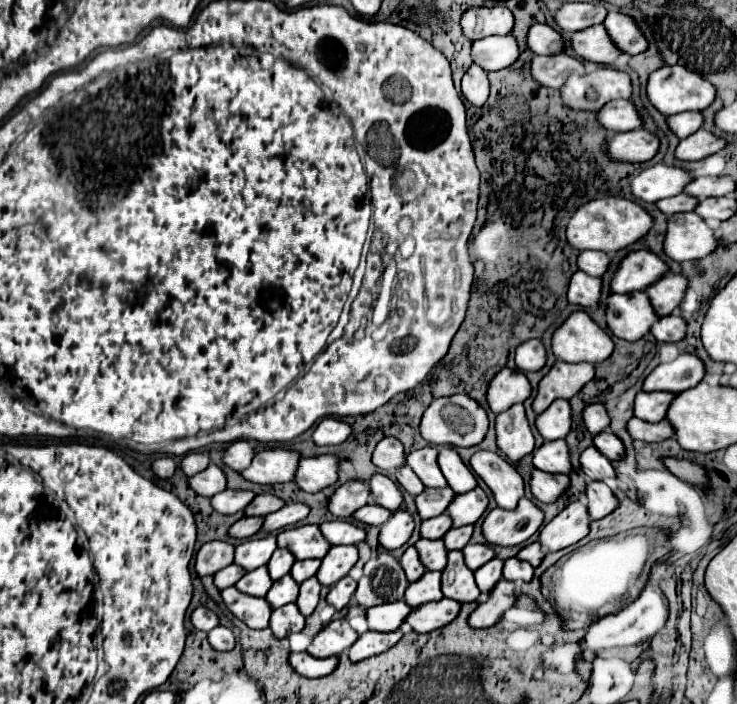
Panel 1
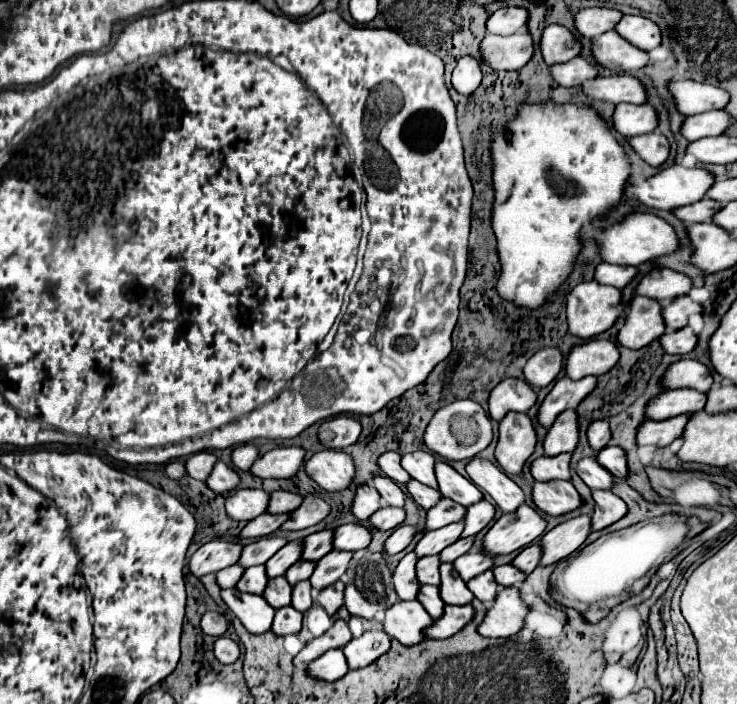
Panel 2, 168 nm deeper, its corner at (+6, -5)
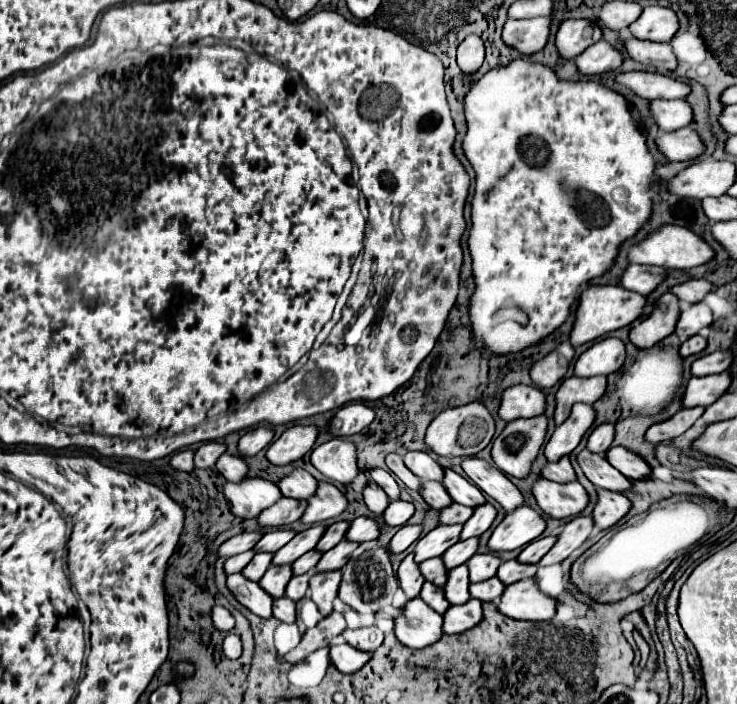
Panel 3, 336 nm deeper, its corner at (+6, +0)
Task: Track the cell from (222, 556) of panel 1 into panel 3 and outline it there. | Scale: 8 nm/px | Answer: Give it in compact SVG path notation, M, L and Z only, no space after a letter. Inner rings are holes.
M254 531L254 533L240 533L232 539L228 539L226 543L220 545L218 549L218 555L220 557L232 557L232 555L238 555L238 553L244 553L248 549L254 547L254 543L258 543L262 539L262 533Z

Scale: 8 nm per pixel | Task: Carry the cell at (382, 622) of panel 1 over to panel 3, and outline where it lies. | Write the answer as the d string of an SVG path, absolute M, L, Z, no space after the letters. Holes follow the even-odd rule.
M420 597L408 601L404 615L396 619L396 637L410 649L424 649L442 635L442 615L428 607Z

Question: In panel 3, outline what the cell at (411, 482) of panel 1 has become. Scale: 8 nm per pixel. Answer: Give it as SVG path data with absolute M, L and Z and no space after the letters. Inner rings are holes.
M424 481L422 483L422 497L424 497L424 501L432 507L432 509L444 509L444 507L448 507L450 503L452 503L452 497L448 495L448 491L444 489L444 485L442 483L438 483L438 481Z

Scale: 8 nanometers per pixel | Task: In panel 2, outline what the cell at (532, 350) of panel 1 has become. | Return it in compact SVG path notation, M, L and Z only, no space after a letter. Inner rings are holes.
M542 348L538 350L524 366L524 376L528 384L534 386L548 386L562 368L562 354L556 348Z

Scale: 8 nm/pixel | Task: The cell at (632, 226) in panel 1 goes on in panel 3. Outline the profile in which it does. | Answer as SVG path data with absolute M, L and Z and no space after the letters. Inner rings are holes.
M664 225L662 229L658 229L656 233L652 233L648 239L644 239L640 245L634 245L632 251L628 253L632 263L642 263L642 265L658 265L658 267L666 267L666 269L678 269L678 271L688 271L692 267L698 265L706 265L710 263L716 253L714 249L702 239L698 237L694 231L686 229L686 227L678 227L678 225Z

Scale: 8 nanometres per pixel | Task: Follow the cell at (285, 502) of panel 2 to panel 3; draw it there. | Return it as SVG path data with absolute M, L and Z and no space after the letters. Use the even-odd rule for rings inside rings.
M294 469L290 475L284 475L278 481L278 487L284 497L292 499L310 499L312 493L316 493L318 481L304 469Z

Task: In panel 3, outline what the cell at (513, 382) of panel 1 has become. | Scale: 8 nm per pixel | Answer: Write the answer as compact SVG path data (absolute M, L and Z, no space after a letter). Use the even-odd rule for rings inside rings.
M514 385L504 391L498 415L510 423L514 419L530 419L546 411L546 397L538 387Z

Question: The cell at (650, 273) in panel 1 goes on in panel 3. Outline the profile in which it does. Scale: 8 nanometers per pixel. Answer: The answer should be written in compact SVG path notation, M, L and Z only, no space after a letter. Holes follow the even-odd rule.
M690 279L682 285L672 287L672 293L684 303L684 307L690 307L692 303L704 301L704 297L714 289L714 285L708 279Z

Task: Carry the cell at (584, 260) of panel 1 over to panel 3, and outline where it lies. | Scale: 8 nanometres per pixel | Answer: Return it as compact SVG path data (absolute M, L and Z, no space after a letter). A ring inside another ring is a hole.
M630 265L622 275L622 287L632 289L632 291L648 297L664 279L666 279L666 269L664 267Z

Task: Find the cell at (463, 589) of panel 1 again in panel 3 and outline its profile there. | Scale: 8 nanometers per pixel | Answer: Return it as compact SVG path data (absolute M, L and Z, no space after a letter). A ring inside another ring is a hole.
M460 565L456 569L450 569L448 573L448 583L444 585L444 593L446 593L446 599L452 603L452 605L462 605L470 599L470 591L468 591L468 585L470 585L470 579L468 579L468 567L466 565Z

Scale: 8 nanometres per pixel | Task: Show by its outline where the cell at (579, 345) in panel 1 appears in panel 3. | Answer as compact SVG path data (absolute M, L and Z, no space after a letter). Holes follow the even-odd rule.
M608 337L596 341L588 351L584 351L578 357L574 365L574 373L578 377L610 375L612 371L618 371L624 365L624 359L626 359L624 343L616 337Z

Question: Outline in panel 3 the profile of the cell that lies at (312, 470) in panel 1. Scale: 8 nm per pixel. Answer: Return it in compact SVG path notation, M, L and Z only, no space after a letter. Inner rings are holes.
M334 437L310 453L312 465L330 481L348 485L358 475L356 467L356 447L348 439Z

